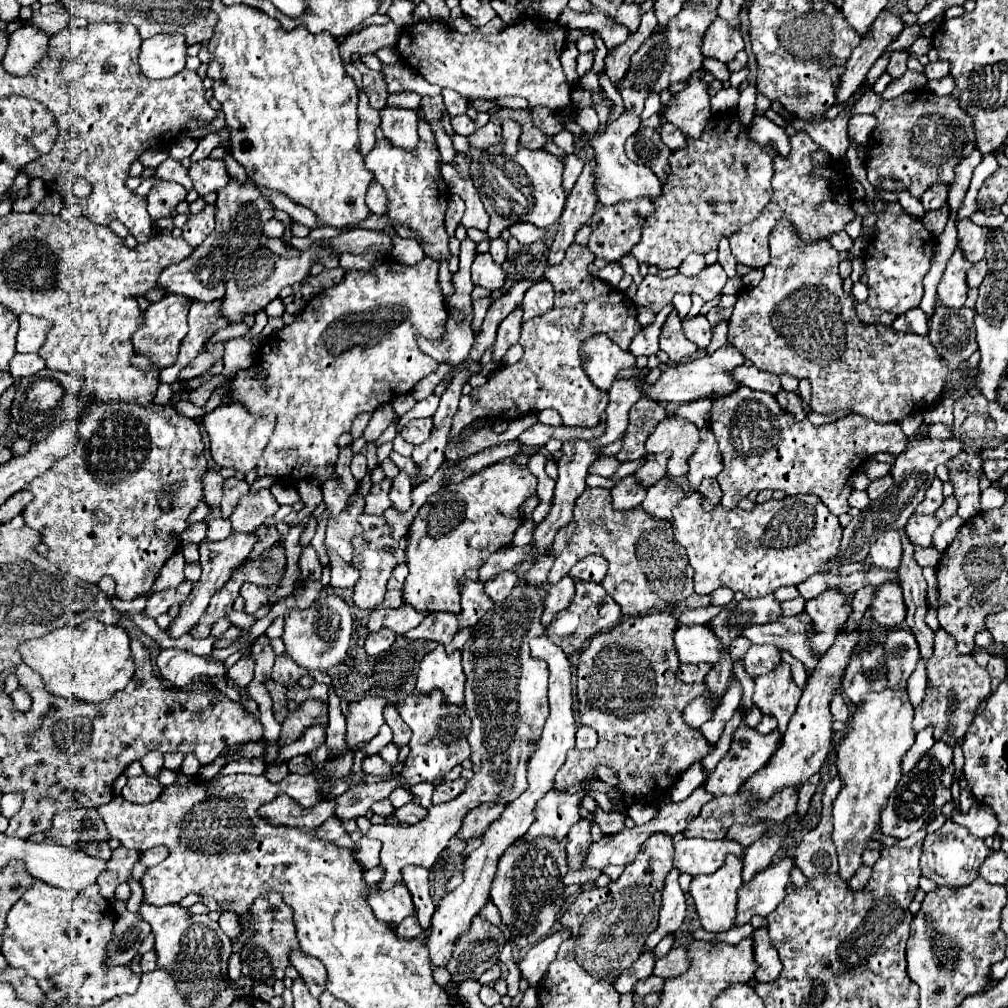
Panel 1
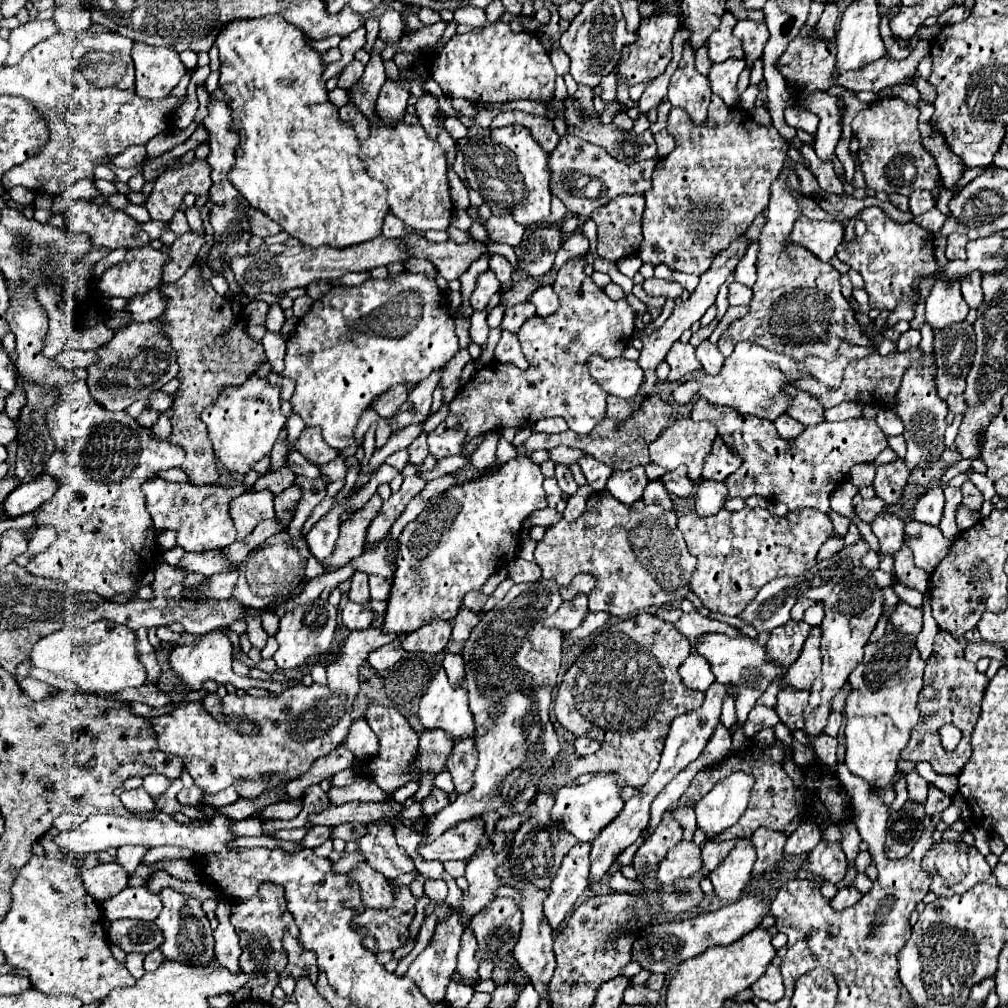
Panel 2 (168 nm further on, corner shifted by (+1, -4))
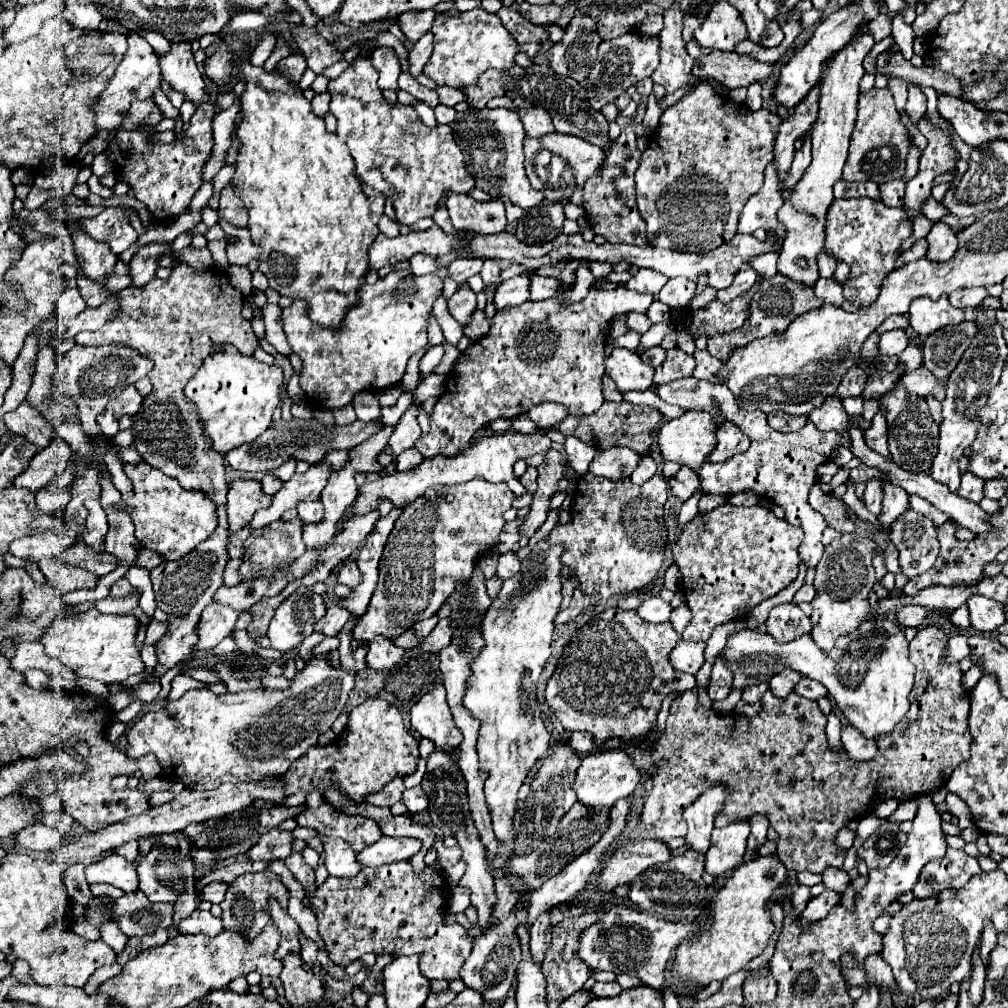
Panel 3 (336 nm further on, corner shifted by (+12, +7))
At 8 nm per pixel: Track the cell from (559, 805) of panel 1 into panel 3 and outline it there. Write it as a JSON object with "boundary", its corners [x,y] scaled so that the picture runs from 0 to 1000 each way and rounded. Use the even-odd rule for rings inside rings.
{"boundary":[[[607,743],[607,745],[597,745],[597,747],[587,747],[583,751],[577,753],[575,763],[571,765],[571,773],[567,777],[567,783],[573,789],[573,795],[577,799],[583,799],[585,803],[599,803],[609,799],[613,793],[623,791],[635,777],[637,765],[629,761],[629,757],[625,755],[625,749],[621,745],[615,743]]]}

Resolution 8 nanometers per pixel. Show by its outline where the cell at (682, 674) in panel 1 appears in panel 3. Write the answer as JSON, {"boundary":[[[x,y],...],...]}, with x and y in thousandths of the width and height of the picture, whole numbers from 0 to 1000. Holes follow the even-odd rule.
{"boundary":[[[673,636],[673,640],[667,644],[665,648],[665,656],[667,662],[671,666],[677,668],[687,668],[690,670],[690,666],[696,662],[698,658],[698,638],[683,638],[683,636]]]}

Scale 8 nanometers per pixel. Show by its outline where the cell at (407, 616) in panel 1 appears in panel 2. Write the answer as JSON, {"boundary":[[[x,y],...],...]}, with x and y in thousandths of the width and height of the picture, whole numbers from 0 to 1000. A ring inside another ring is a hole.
{"boundary":[[[364,623],[356,627],[348,627],[338,643],[338,649],[334,655],[328,655],[324,661],[324,679],[309,679],[309,681],[289,681],[279,688],[265,688],[265,690],[235,690],[235,688],[225,688],[219,694],[219,706],[225,714],[215,714],[211,712],[203,702],[201,694],[191,694],[178,698],[172,706],[162,708],[152,712],[148,718],[156,730],[156,742],[166,748],[178,750],[182,762],[186,762],[193,774],[193,780],[197,780],[205,788],[213,788],[225,780],[229,780],[233,774],[239,774],[235,780],[235,788],[239,792],[255,792],[261,786],[277,780],[279,776],[291,774],[297,770],[297,766],[303,766],[314,752],[330,746],[336,742],[336,738],[342,734],[344,724],[350,716],[348,706],[350,706],[350,696],[356,688],[356,661],[364,655],[366,647],[386,639],[390,631],[380,631],[378,623]],[[227,712],[243,712],[251,718],[255,718],[255,728],[251,730],[241,730],[235,722],[235,718],[229,718]]]}

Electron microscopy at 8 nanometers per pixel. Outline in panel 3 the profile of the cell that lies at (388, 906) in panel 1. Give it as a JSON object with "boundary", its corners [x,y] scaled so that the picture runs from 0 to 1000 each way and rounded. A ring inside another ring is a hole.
{"boundary":[[[317,828],[317,832],[321,834],[321,842],[323,842],[323,862],[329,870],[347,872],[353,870],[355,864],[359,864],[359,858],[353,854],[353,846],[343,834],[337,834],[335,830],[321,830],[321,828]]]}

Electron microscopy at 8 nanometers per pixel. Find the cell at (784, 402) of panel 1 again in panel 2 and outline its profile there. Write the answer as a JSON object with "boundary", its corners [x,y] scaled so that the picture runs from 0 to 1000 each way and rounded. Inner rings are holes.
{"boundary":[[[783,411],[781,413],[773,413],[773,417],[769,419],[769,425],[771,425],[773,433],[779,435],[779,437],[789,437],[799,427],[799,423],[795,419],[787,417]]]}

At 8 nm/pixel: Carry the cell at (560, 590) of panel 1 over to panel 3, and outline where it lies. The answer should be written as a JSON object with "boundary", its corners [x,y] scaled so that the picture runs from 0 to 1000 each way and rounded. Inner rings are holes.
{"boundary":[[[571,584],[571,586],[569,586],[569,592],[567,592],[567,596],[565,596],[565,600],[563,600],[563,604],[556,606],[556,608],[552,610],[550,618],[552,618],[552,620],[554,620],[554,618],[563,618],[563,616],[571,614],[571,612],[573,612],[579,604],[583,604],[583,602],[585,602],[583,592],[581,592],[575,584]]]}

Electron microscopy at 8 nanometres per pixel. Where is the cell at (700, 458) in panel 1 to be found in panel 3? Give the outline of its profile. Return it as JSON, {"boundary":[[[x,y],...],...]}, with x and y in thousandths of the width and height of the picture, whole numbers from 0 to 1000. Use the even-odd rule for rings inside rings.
{"boundary":[[[716,420],[710,426],[710,445],[702,451],[702,457],[712,459],[728,453],[730,449],[738,449],[744,441],[744,436],[726,420]]]}

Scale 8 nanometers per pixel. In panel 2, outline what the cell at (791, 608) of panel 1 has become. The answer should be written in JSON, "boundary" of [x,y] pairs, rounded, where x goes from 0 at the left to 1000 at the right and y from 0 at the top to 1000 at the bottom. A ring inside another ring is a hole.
{"boundary":[[[783,615],[781,619],[771,621],[765,627],[765,633],[761,637],[761,645],[765,647],[765,653],[775,663],[783,663],[793,653],[803,627],[805,627],[805,621],[797,615],[795,617]]]}

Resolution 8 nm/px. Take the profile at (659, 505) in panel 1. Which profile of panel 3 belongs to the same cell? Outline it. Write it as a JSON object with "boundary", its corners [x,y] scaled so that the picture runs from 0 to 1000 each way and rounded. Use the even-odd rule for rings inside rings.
{"boundary":[[[637,453],[635,459],[633,459],[633,463],[631,463],[631,467],[627,469],[627,479],[629,479],[629,481],[637,481],[637,479],[641,479],[649,469],[651,469],[651,459],[649,459],[649,455],[647,455],[647,453]]]}

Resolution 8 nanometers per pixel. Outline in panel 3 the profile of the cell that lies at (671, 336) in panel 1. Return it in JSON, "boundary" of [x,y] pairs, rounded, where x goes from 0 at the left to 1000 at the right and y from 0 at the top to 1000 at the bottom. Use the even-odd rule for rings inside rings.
{"boundary":[[[675,344],[663,346],[659,360],[655,364],[651,364],[649,380],[659,382],[659,380],[671,378],[675,374],[683,374],[683,372],[687,372],[687,366],[688,366],[688,354],[687,352],[679,350]]]}

